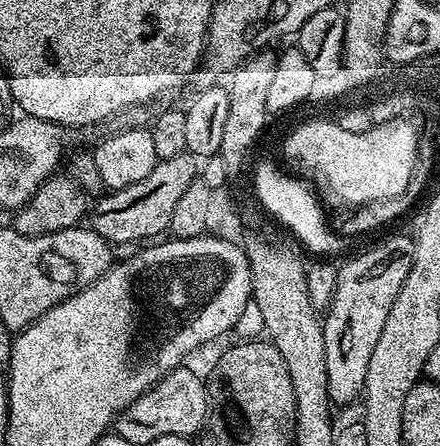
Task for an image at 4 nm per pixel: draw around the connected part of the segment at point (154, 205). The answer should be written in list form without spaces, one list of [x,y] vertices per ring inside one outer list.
[[[188,152],[179,154],[175,158],[158,160],[151,174],[147,174],[147,178],[126,188],[110,191],[105,194],[109,196],[103,197],[94,208],[92,205],[91,227],[113,246],[125,244],[128,240],[152,241],[162,235],[161,231],[164,233],[168,229],[171,210],[175,210],[175,202],[179,202],[179,197],[187,191],[187,186],[191,186],[191,182],[198,179],[198,176],[198,161]]]

